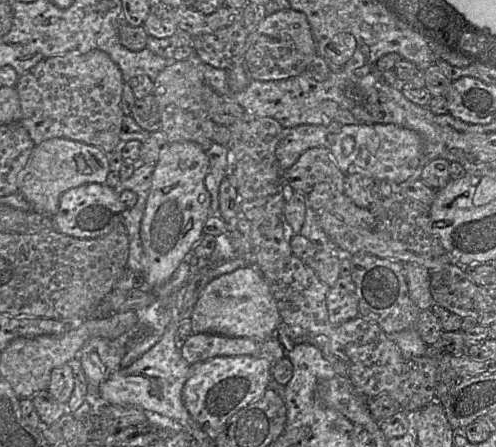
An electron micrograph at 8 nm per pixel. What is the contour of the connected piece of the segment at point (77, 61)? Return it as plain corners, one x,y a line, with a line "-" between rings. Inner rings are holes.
95,49
84,54
67,52
48,58
18,79
16,89
22,110
20,122
35,145
52,138
66,138
97,146
106,154
111,153
121,141
120,132
125,116
121,109
123,84
121,70
102,50

